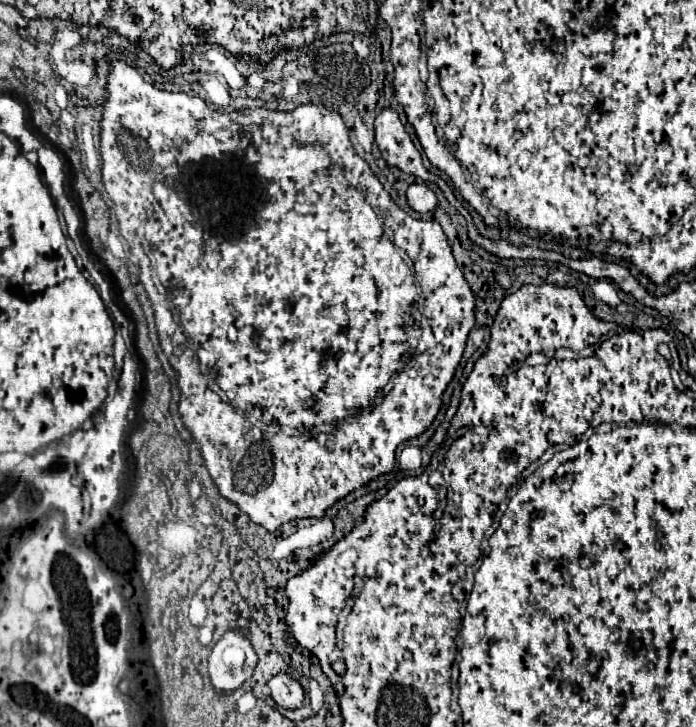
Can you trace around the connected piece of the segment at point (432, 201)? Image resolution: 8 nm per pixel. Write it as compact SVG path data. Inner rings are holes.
M411 184L407 188L407 204L419 212L419 214L425 214L425 212L431 212L435 206L437 206L437 198L435 194L427 188L427 184Z

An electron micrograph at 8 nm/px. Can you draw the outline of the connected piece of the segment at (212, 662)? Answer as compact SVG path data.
M229 630L215 644L209 656L209 678L217 694L229 694L251 678L257 664L257 654L241 632Z

